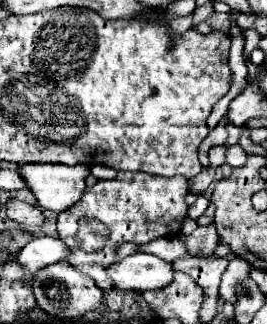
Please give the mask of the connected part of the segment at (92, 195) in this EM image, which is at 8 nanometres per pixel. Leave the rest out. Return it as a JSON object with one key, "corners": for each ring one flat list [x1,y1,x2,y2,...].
{"corners":[[118,171,116,179,112,181,100,179,96,185,84,189,80,201,58,213,58,235,64,243,70,241,70,229,76,229,74,248,69,249,71,253,68,261,78,267,78,271,90,275,100,289,110,289,112,281,104,273,104,267,116,263,115,254,120,243,150,243,158,237,178,235,188,209,184,203,186,195,188,185,184,177,158,177,144,171]]}

